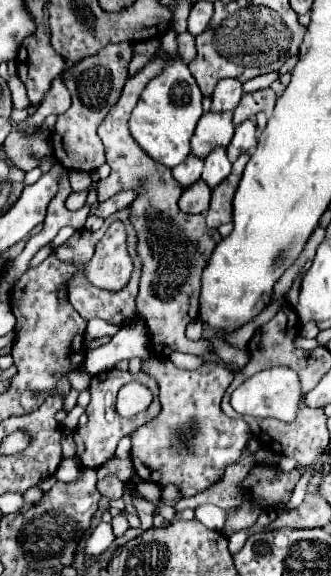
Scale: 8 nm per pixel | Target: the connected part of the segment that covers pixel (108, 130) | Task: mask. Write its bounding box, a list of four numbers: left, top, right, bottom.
[98,49,222,359]

